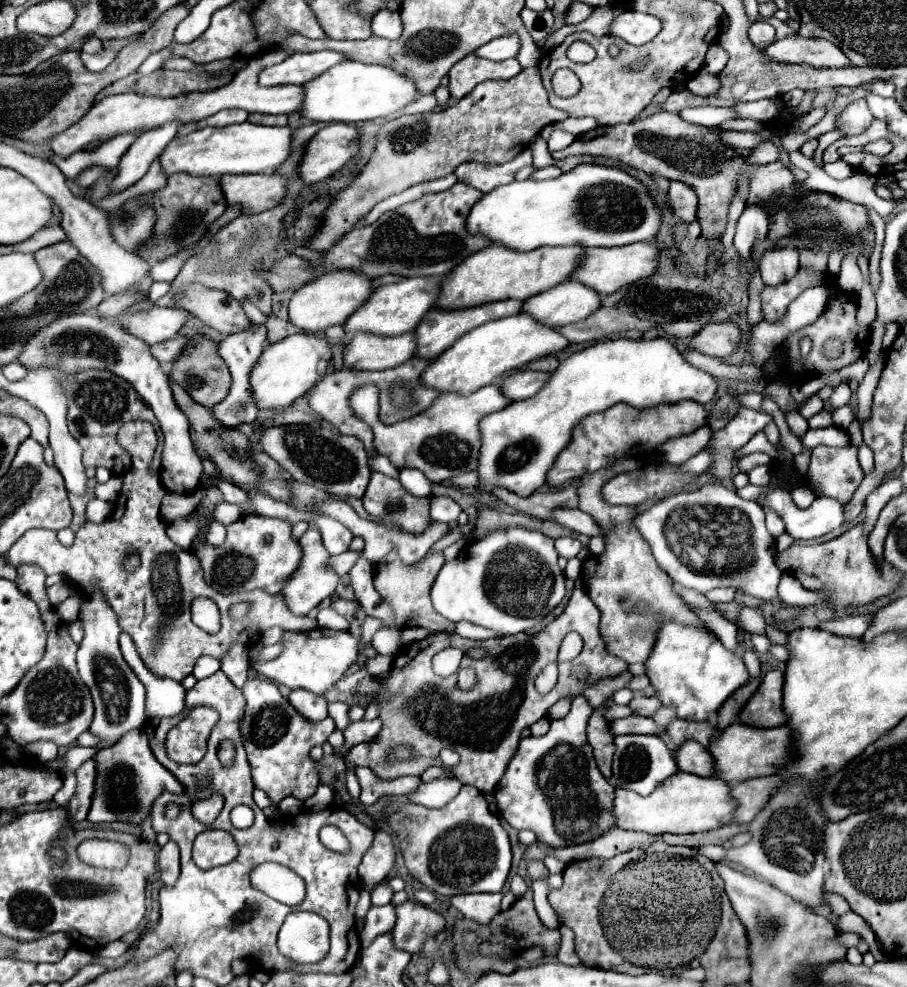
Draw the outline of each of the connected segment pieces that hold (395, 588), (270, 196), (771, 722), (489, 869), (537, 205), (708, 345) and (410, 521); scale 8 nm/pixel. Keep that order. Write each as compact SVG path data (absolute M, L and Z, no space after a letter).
M390 553L388 557L384 557L374 571L374 587L376 591L382 595L382 599L392 607L394 613L394 623L400 629L406 627L426 627L430 633L440 633L440 631L448 631L454 633L456 625L444 617L440 617L440 613L436 613L436 609L432 609L432 597L430 597L430 585L436 579L438 571L444 565L444 555L442 553L432 553L428 555L428 559L408 567L402 565L400 559L396 557L396 553Z
M222 175L220 189L228 205L240 205L242 213L262 213L280 203L286 179L280 175Z
M778 669L768 671L764 675L758 691L748 699L748 705L744 705L744 709L740 709L740 717L738 717L740 723L752 725L752 727L762 727L762 729L770 729L770 727L778 727L778 725L786 723L786 717L780 707L782 675L784 673Z
M464 785L442 809L428 809L414 803L390 803L386 809L386 819L400 841L406 869L424 887L446 897L502 891L512 861L510 841L476 787Z
M578 165L576 169L562 173L556 179L546 181L512 181L486 193L470 211L466 229L472 235L480 235L490 243L504 245L516 251L532 251L538 247L622 247L636 241L648 241L658 233L660 209L654 207L646 187L616 167L602 165Z
M710 323L694 337L694 351L726 359L736 353L742 331L734 323Z
M372 473L370 485L362 497L364 509L382 519L384 523L396 525L406 533L420 535L432 523L428 511L428 497L418 499L408 495L400 481L382 473Z

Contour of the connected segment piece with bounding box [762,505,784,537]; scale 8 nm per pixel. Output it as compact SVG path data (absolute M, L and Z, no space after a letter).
M762 505L762 509L766 513L766 527L768 527L770 535L772 537L780 537L784 533L784 521L782 521L782 517L776 511L772 511L772 509L768 509L764 505Z

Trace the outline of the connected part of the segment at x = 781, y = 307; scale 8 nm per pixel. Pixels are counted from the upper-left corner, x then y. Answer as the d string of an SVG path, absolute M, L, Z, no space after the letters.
M800 269L798 275L784 283L784 285L776 285L776 287L764 287L762 291L762 311L764 311L764 319L768 321L776 321L784 315L786 307L790 301L796 299L796 295L800 295L804 289L812 287L812 285L824 285L824 275L816 277L810 271Z

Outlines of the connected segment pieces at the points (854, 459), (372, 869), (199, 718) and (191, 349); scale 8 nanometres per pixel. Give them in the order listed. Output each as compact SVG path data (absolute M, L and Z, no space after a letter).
M856 445L812 449L810 467L802 479L814 485L820 495L848 503L864 479Z
M382 829L374 831L374 841L358 865L358 875L368 891L372 891L390 875L394 861L396 861L396 851L390 835Z
M198 707L188 713L166 737L166 753L176 763L196 763L206 753L206 741L220 715L214 709Z
M198 333L194 337L198 341L192 341L192 345L188 345L188 349L184 349L184 353L172 363L170 379L176 381L182 389L186 389L186 393L194 401L198 401L200 405L210 409L226 397L226 393L230 389L230 371L228 371L228 365L224 363L224 359L216 353L216 349L218 349L216 341L212 341L204 333Z

